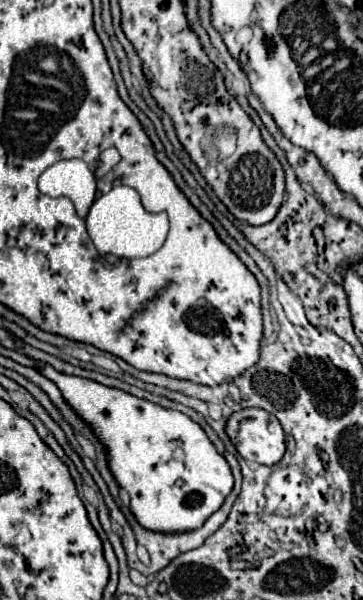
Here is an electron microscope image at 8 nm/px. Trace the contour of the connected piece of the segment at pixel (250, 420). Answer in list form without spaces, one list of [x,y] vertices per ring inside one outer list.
[[[242,409],[226,421],[226,435],[246,461],[276,465],[284,451],[284,431],[264,409]]]

